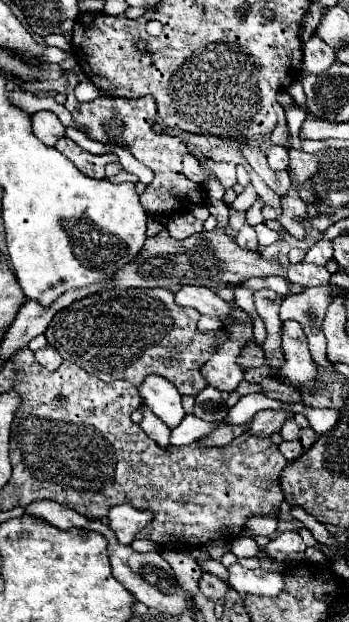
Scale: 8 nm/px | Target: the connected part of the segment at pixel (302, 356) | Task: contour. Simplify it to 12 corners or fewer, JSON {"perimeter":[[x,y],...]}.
{"perimeter":[[298,321],[282,323],[288,385],[316,383],[316,363]]}

